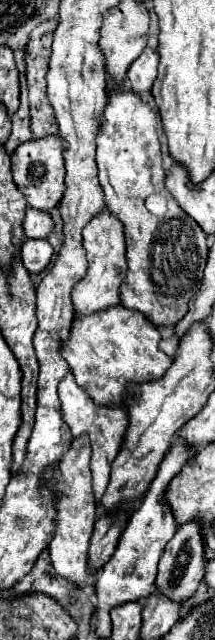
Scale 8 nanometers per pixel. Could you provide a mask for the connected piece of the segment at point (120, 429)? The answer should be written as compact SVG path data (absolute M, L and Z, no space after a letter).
M65 375L59 383L59 399L61 399L61 411L63 411L63 421L69 425L71 435L79 437L79 435L87 435L91 441L91 473L93 473L93 493L95 493L95 501L99 503L101 495L105 493L105 485L109 483L109 471L111 471L111 463L123 443L123 433L127 429L127 415L121 407L97 407L93 403L93 399L89 399L87 391L81 389L73 375Z

